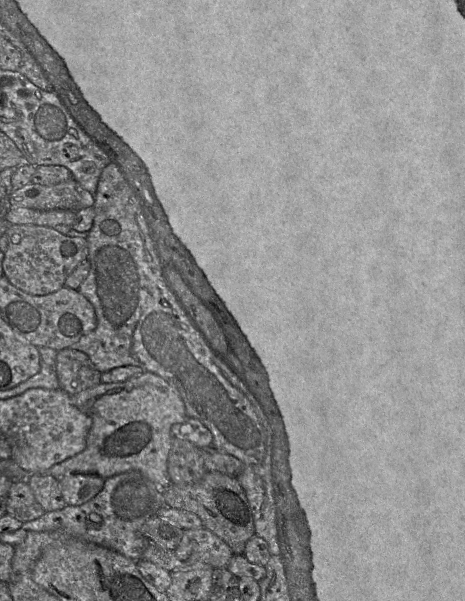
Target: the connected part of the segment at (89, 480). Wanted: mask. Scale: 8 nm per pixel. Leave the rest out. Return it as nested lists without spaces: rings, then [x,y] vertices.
[[[72,473],[58,480],[66,504],[78,506],[94,498],[102,490],[105,479],[97,475]]]

